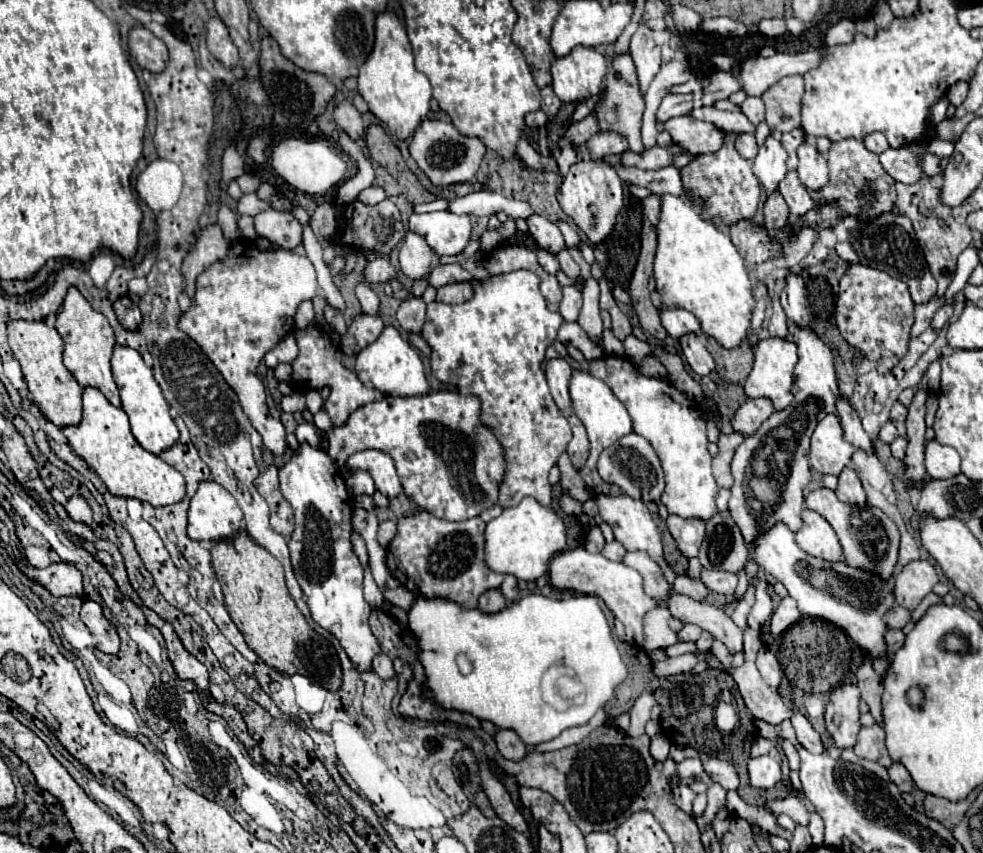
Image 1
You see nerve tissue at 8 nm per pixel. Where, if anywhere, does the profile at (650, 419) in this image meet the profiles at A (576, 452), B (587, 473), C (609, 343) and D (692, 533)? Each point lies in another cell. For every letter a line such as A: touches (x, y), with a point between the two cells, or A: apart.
A: apart
B: touches (614, 394)
C: touches (615, 356)
D: touches (688, 517)

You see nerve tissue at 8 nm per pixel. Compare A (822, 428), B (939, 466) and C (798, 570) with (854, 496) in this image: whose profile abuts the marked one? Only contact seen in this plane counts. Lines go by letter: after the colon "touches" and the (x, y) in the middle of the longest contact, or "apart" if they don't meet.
A: touches (843, 468)
B: apart
C: apart

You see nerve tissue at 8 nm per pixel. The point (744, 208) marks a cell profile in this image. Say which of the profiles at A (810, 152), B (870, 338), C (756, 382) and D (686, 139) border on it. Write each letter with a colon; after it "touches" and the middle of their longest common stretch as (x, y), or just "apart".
A: apart
B: apart
C: apart
D: touches (716, 151)

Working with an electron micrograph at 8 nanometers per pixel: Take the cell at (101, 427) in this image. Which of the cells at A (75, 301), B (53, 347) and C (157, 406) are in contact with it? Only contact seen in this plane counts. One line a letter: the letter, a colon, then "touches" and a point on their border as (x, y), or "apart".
A: touches (103, 395)
B: touches (81, 412)
C: touches (134, 435)

